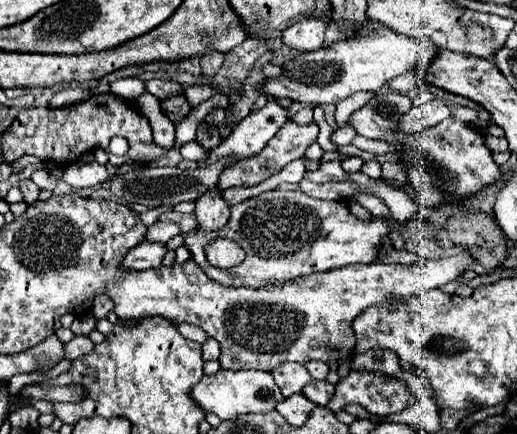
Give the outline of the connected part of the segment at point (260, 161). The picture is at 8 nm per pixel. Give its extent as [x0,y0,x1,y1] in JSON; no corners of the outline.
[218,119,318,191]

